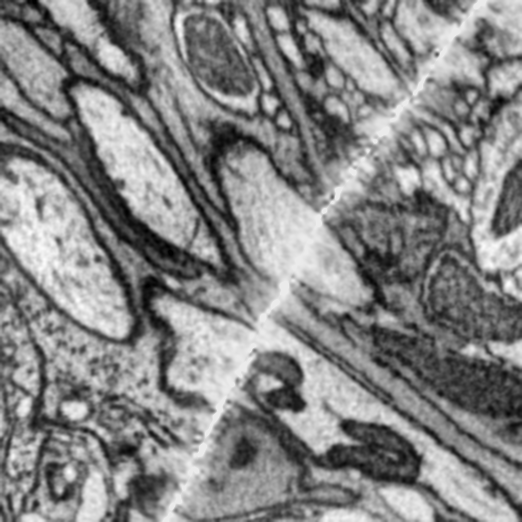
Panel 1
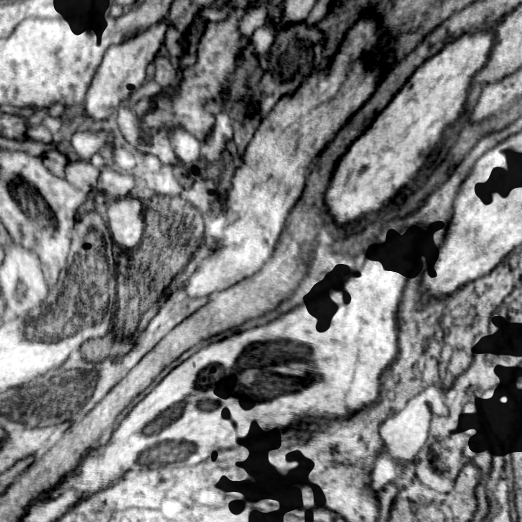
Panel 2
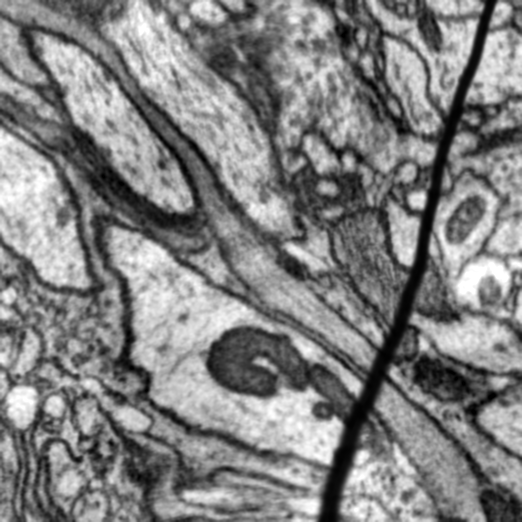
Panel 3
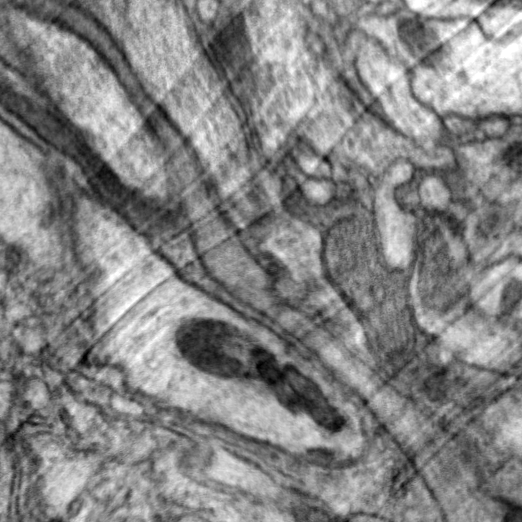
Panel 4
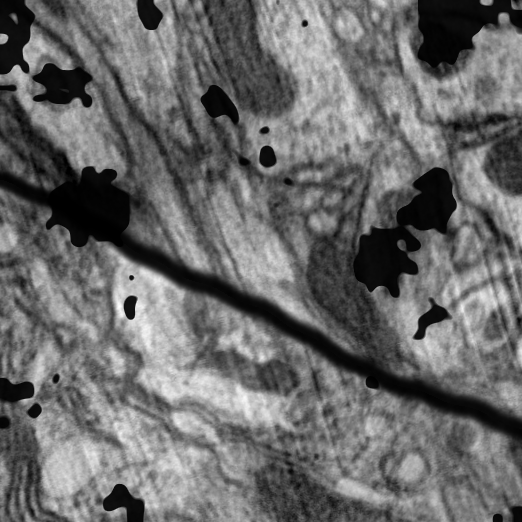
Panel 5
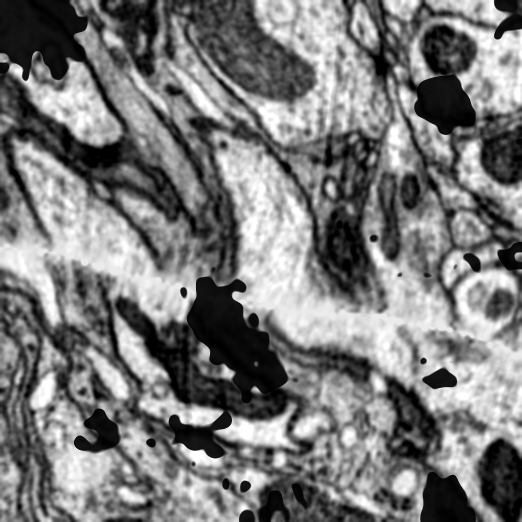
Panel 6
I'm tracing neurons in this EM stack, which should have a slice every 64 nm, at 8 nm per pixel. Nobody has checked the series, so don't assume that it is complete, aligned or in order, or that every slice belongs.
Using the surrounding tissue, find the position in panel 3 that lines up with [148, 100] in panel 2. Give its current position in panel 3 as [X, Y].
[384, 104]

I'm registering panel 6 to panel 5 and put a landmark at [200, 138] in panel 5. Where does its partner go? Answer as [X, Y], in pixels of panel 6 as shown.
[204, 112]

